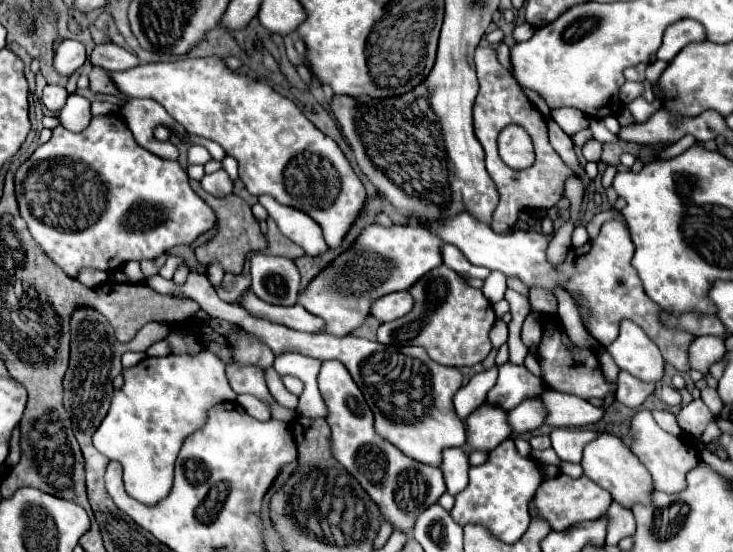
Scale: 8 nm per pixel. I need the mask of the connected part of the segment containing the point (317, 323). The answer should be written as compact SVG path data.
M252 292L246 294L242 306L252 312L258 318L276 322L276 324L284 324L292 330L300 330L300 332L308 332L308 334L318 334L324 332L324 320L306 312L306 308L302 308L300 304L294 306L274 306L274 304L266 304L260 298L256 298Z

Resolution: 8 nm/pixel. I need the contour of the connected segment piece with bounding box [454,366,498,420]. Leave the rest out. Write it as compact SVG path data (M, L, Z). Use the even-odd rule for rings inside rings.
M492 366L490 370L476 374L466 386L458 390L458 394L454 396L454 408L460 420L466 420L470 412L474 412L478 406L484 404L488 390L496 384L496 376L498 376L498 368Z

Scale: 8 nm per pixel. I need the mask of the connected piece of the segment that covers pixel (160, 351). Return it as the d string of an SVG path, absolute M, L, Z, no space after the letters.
M160 340L160 342L152 344L146 354L148 356L168 356L168 354L172 354L172 346L168 340Z

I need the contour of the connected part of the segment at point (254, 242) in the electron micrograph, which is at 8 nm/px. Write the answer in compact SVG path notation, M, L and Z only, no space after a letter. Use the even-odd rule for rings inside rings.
M190 180L190 186L194 188L194 192L196 192L206 204L210 204L210 208L212 208L212 210L216 212L216 216L218 216L218 234L216 234L210 242L206 242L206 244L202 244L202 246L198 246L198 248L194 250L198 264L204 266L204 268L208 268L210 264L220 262L222 268L224 268L224 272L230 272L230 274L238 276L238 274L242 272L242 268L244 268L244 258L246 258L246 254L248 254L248 252L256 252L256 250L266 250L266 246L268 246L264 234L260 232L258 220L252 216L250 206L248 206L242 198L238 198L238 196L234 196L234 194L224 196L224 198L214 198L212 194L204 192L202 186L200 186L200 182L196 182L196 180Z

